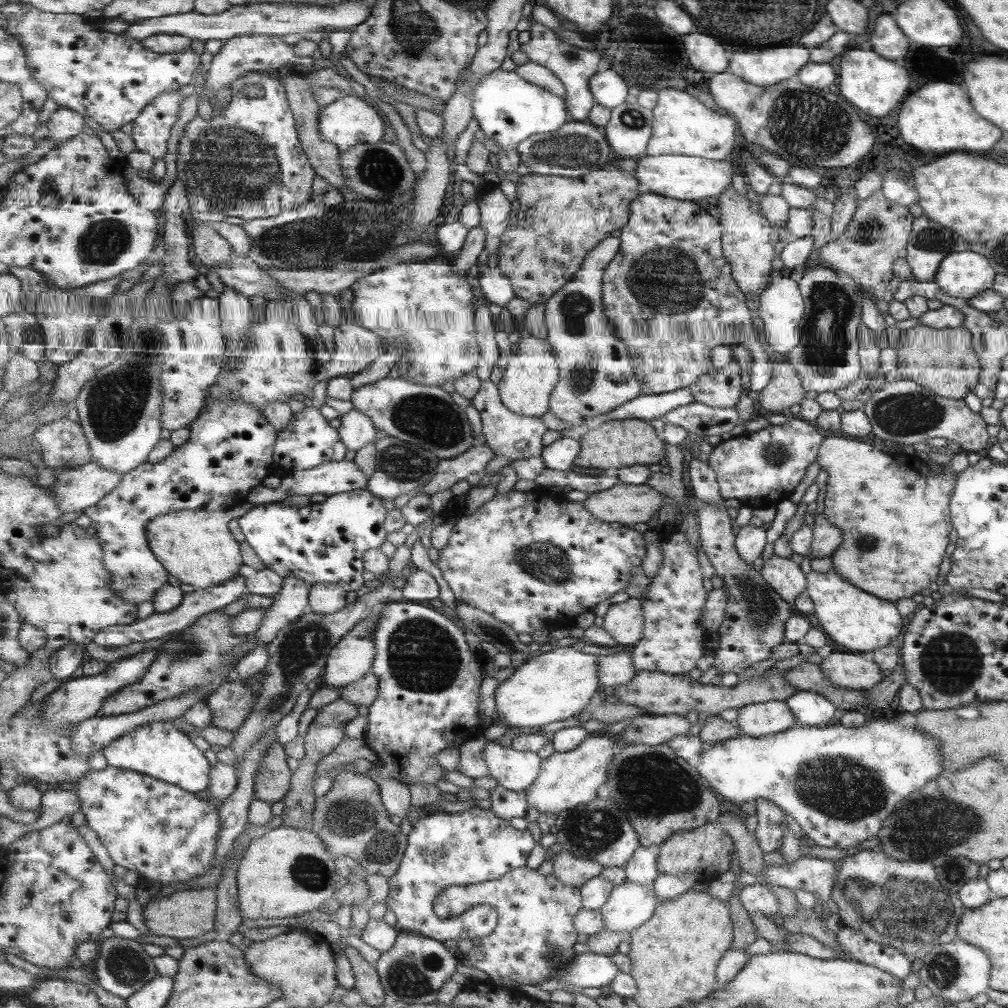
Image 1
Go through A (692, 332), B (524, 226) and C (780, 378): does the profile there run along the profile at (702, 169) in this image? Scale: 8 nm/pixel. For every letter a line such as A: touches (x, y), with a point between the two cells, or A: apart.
A: touches (670, 196)
B: touches (638, 180)
C: apart

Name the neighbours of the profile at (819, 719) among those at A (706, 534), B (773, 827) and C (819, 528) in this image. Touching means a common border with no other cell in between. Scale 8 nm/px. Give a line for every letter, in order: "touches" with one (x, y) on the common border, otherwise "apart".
A: apart
B: apart
C: apart

